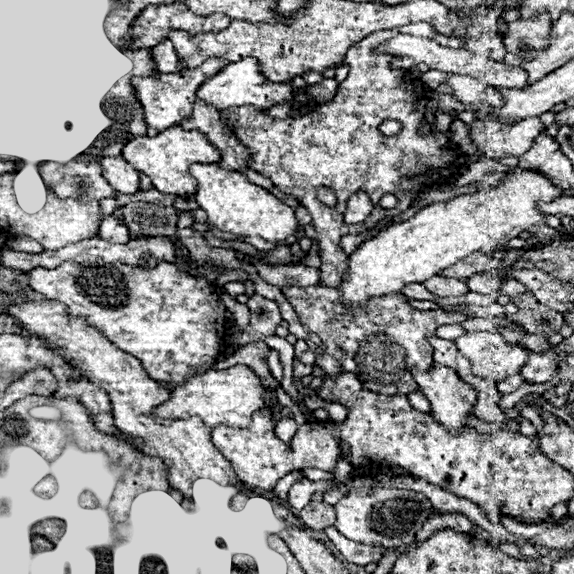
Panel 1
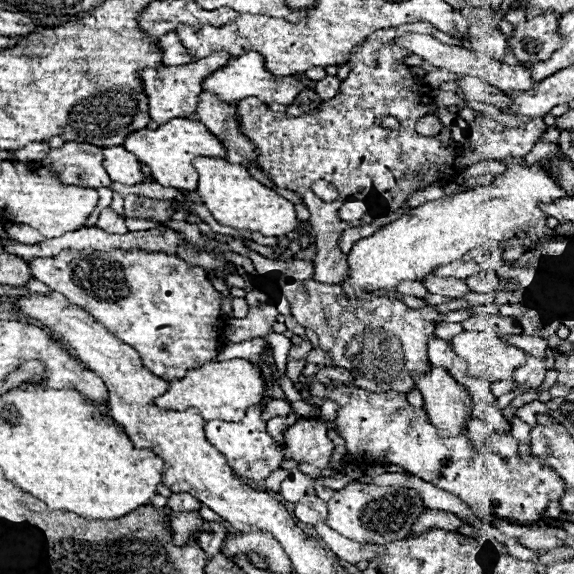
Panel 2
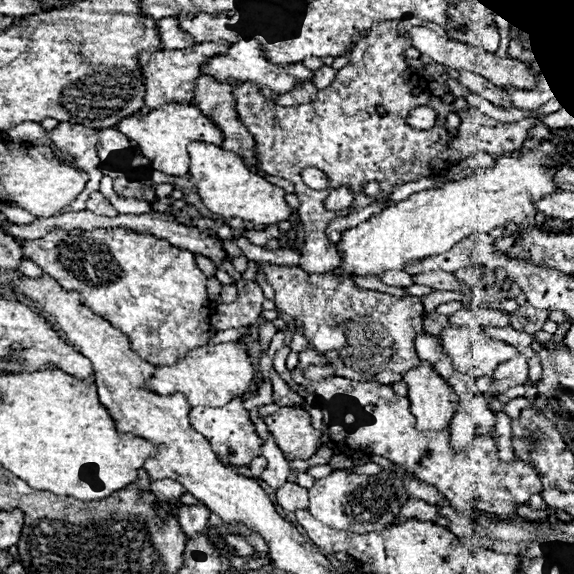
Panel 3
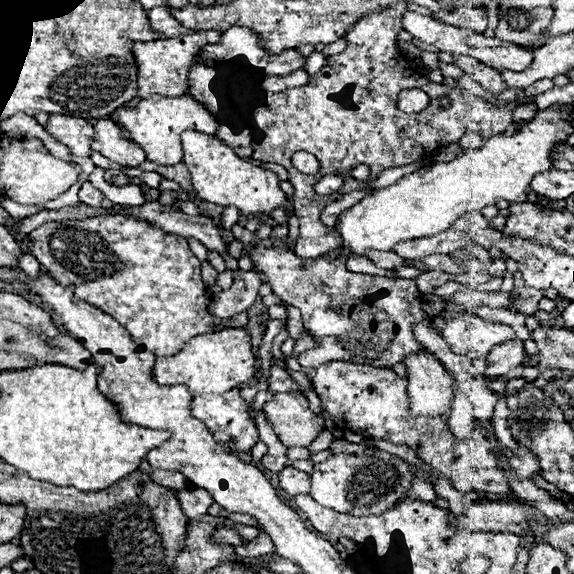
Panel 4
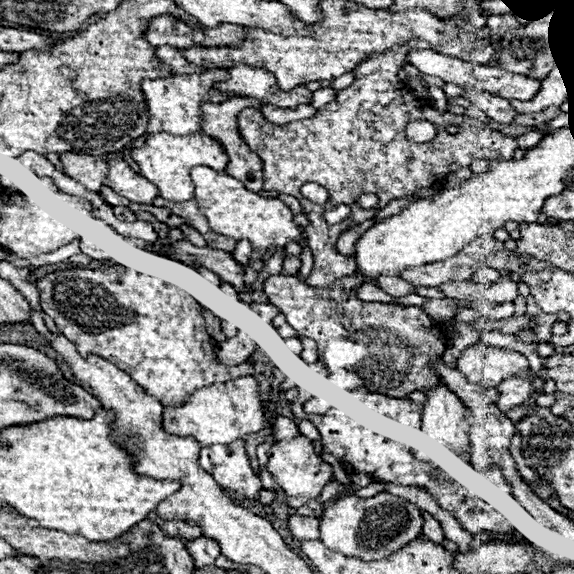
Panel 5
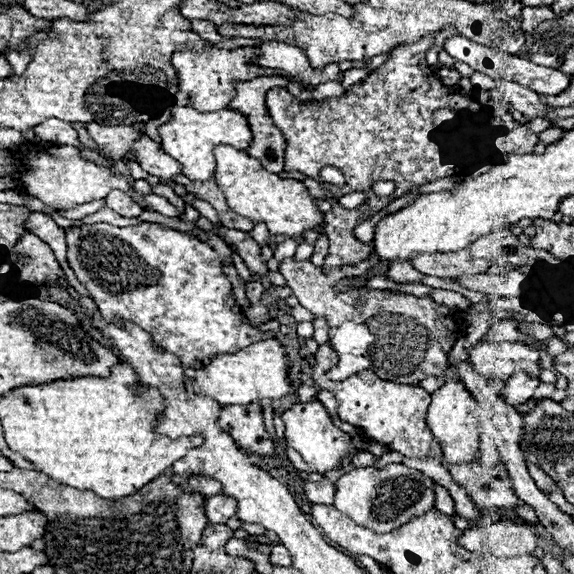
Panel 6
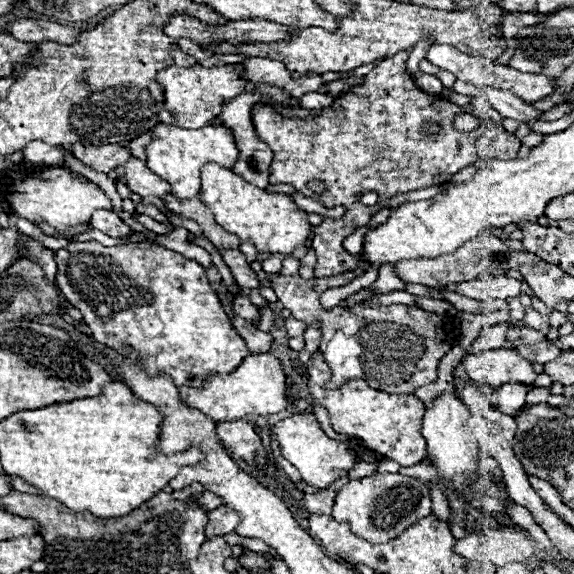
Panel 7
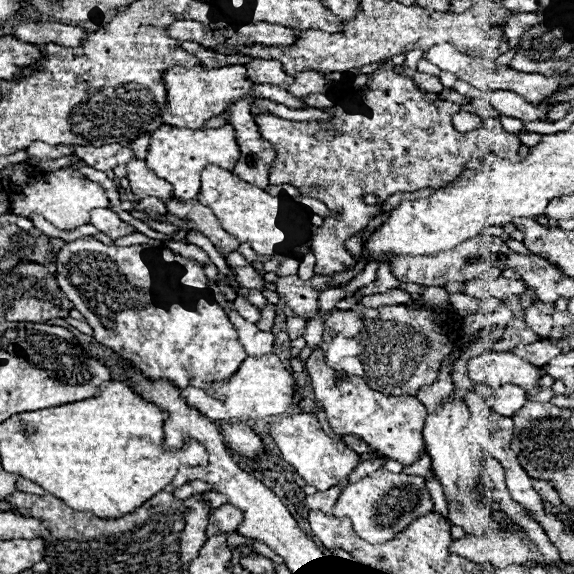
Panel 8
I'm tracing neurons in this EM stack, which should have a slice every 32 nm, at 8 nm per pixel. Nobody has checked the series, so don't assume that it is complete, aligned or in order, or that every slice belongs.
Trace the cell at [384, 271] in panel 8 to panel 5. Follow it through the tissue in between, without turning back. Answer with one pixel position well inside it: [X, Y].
[396, 288]

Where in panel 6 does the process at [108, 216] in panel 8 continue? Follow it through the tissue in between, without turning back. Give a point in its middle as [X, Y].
[119, 202]

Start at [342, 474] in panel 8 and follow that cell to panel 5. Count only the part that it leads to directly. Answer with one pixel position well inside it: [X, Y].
[296, 468]

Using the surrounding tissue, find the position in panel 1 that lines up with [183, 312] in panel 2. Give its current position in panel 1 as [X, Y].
[187, 320]

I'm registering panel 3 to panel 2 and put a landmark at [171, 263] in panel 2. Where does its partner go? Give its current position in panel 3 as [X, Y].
[160, 247]

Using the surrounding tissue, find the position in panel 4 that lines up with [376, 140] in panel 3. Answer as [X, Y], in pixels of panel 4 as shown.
[367, 124]

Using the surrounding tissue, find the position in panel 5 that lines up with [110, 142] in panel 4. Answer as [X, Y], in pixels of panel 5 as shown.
[120, 178]

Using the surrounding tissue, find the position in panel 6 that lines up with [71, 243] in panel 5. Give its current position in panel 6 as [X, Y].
[100, 198]

